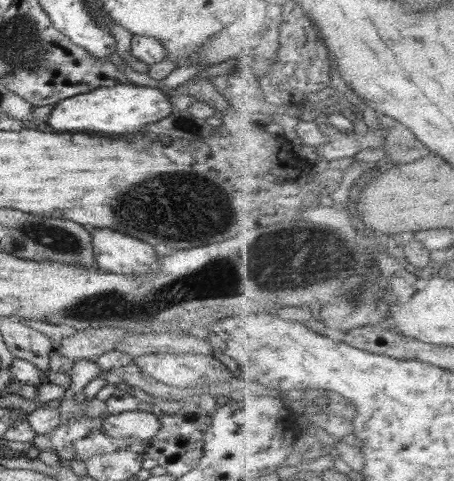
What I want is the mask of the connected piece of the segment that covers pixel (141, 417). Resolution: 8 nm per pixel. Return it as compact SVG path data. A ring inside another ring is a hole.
M130 411L122 414L110 414L102 420L102 433L112 438L135 437L140 440L152 439L161 422L156 415L148 412Z

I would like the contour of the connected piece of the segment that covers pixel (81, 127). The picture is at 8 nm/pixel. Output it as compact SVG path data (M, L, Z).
M133 83L115 87L100 87L90 92L59 100L45 120L58 132L88 132L88 134L136 134L138 128L162 120L173 110L173 103L166 94L166 89L145 87Z

